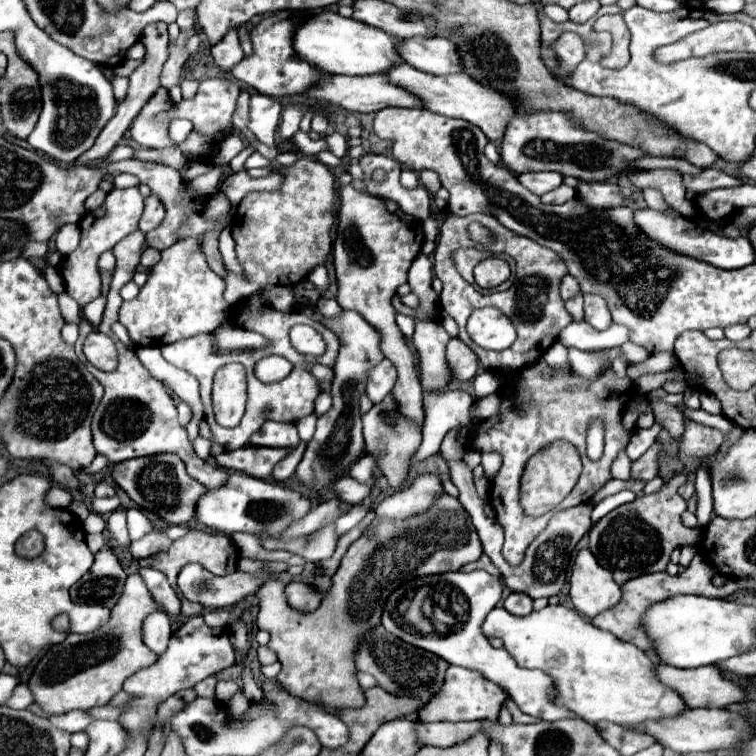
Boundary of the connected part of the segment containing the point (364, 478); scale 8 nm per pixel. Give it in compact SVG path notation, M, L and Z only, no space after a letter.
M366 453L362 459L358 459L352 469L350 469L350 477L358 479L360 483L368 483L368 485L374 485L374 479L372 479L372 469L376 467L374 459Z

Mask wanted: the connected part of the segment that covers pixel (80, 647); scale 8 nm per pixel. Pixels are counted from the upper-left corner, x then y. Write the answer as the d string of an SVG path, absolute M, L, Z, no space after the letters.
M138 573L128 575L124 593L114 605L112 617L104 627L88 635L70 633L66 641L50 647L38 661L28 679L28 689L34 695L34 703L46 715L64 715L72 709L106 705L122 689L122 683L130 675L156 661L158 655L142 643L140 635L142 621L154 611L158 611L158 605L152 601L144 579Z

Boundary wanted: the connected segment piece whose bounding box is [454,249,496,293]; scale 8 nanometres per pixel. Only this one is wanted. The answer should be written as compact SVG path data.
M458 249L454 251L454 263L456 263L456 269L458 273L468 281L472 283L478 291L496 291L496 289L480 289L476 283L474 283L474 277L472 277L472 269L486 257L490 257L492 253L490 251L478 251L478 249Z

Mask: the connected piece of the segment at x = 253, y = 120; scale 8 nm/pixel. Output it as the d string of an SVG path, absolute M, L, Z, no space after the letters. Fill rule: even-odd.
M254 93L250 99L250 131L258 137L260 143L266 145L274 145L274 133L276 127L280 123L280 113L282 113L282 105L266 95Z

